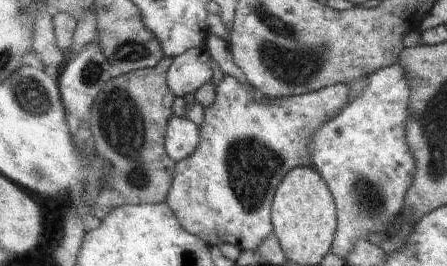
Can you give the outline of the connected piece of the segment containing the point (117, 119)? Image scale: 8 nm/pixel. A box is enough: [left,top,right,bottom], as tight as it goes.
[86,57,175,220]

